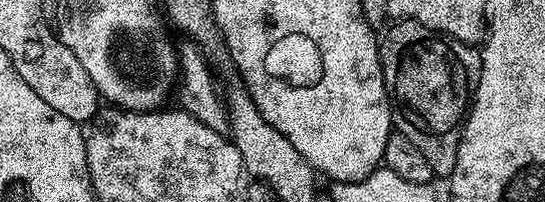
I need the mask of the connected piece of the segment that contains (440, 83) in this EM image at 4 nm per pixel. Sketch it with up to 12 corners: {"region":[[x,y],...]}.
{"region":[[397,20],[379,47],[395,132],[451,178],[481,50]]}

